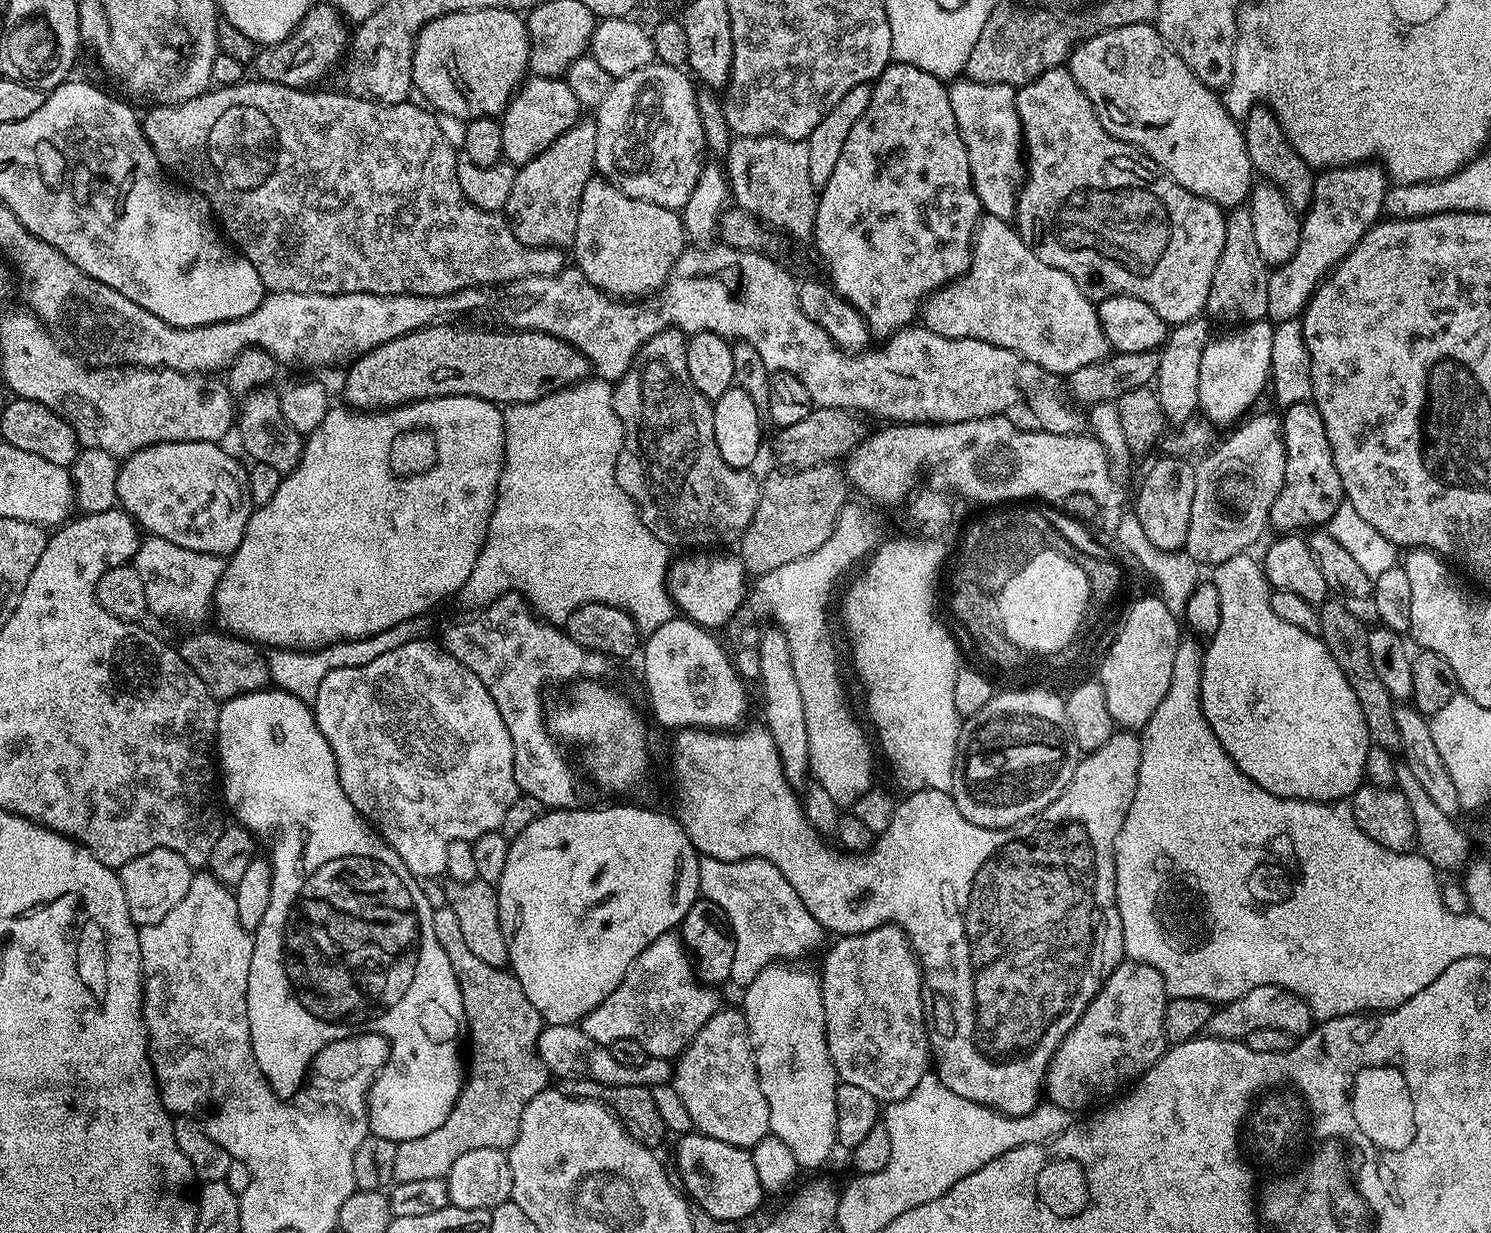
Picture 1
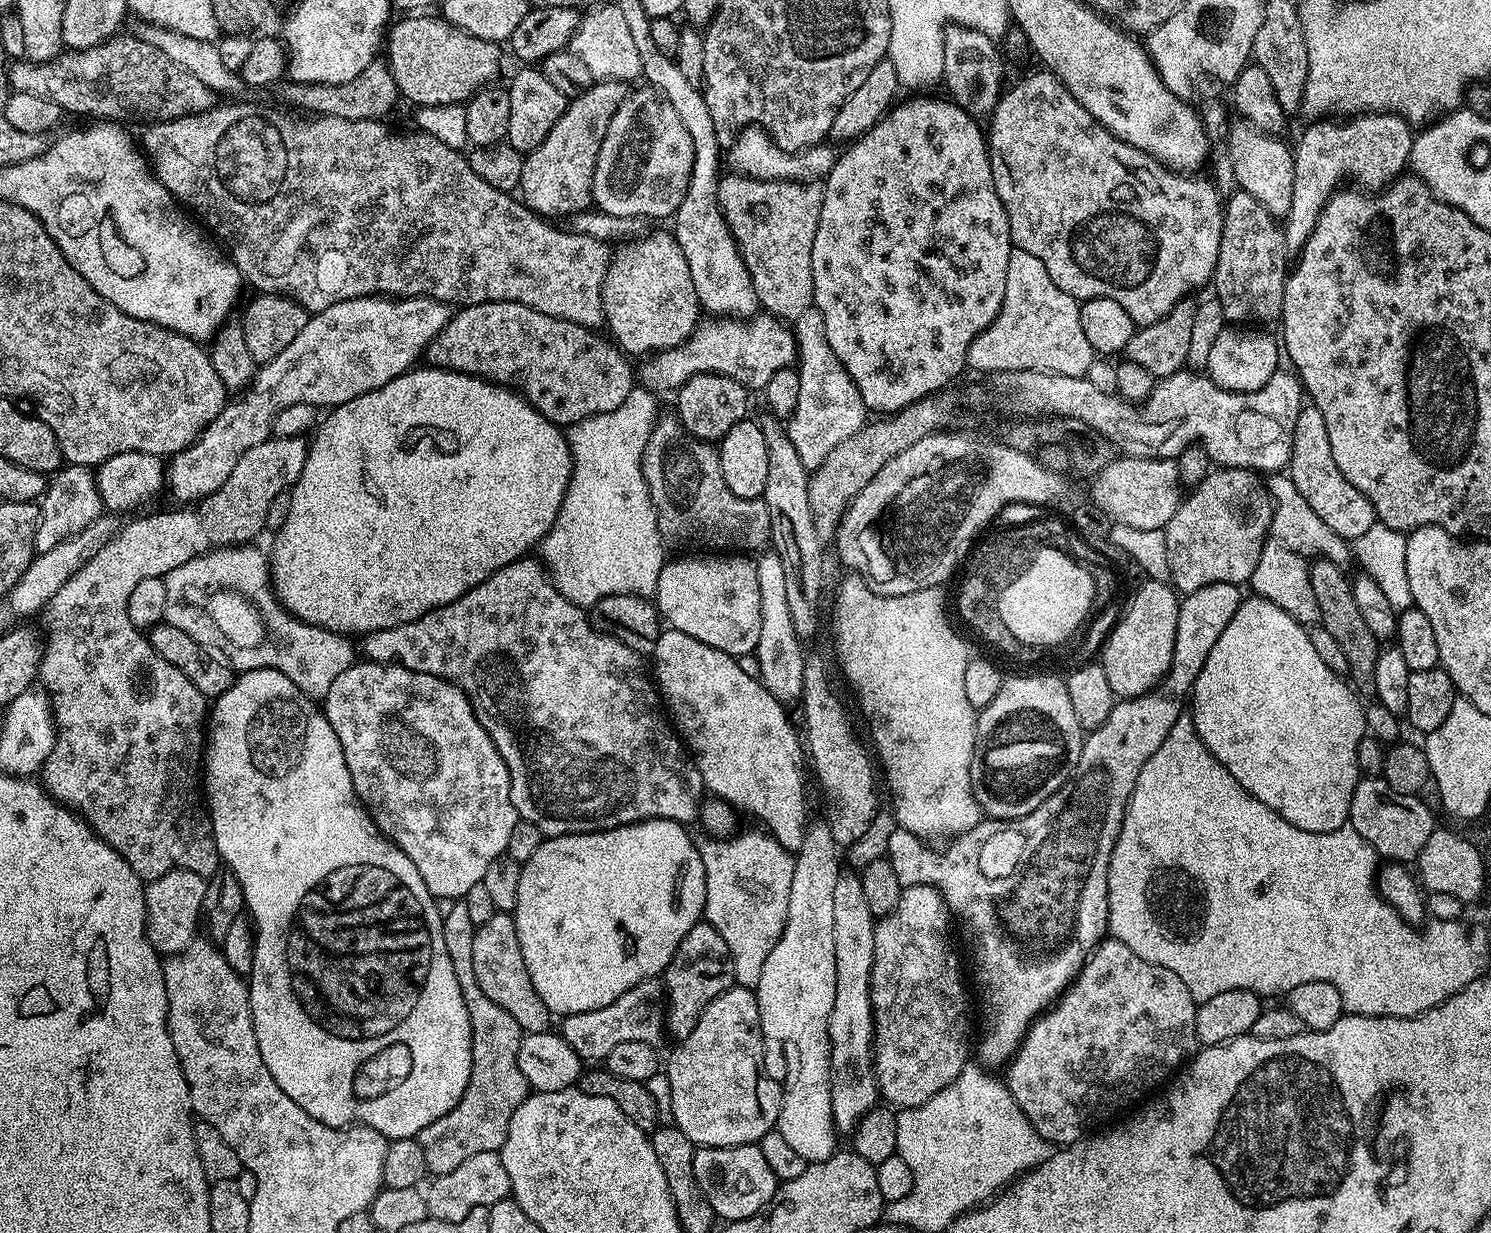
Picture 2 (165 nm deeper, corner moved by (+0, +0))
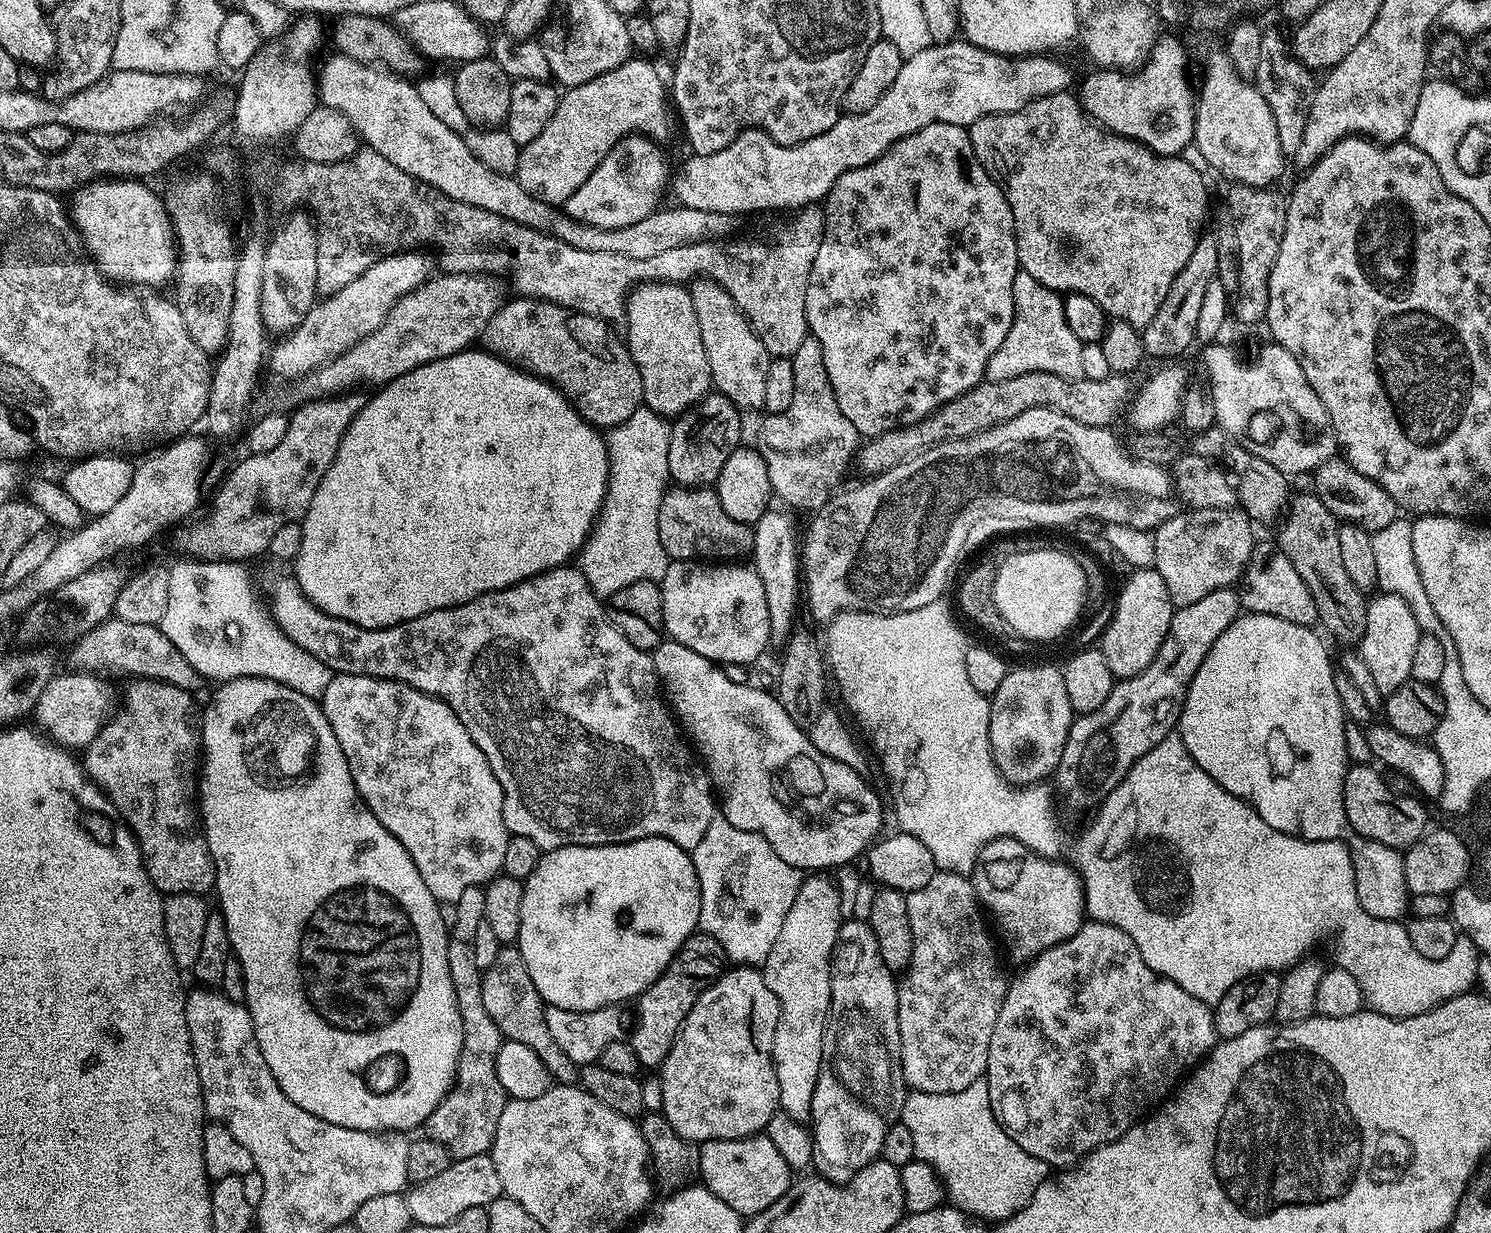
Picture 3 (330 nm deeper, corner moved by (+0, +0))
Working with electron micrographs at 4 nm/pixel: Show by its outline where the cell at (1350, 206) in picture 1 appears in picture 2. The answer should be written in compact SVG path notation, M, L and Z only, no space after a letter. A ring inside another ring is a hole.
M1391 112L1352 114L1341 124L1331 124L1328 118L1312 124L1294 144L1294 194L1290 197L1290 210L1283 225L1284 247L1299 250L1324 209L1324 203L1341 187L1343 180L1357 180L1364 190L1383 190L1408 168L1408 159L1414 139L1413 125Z

